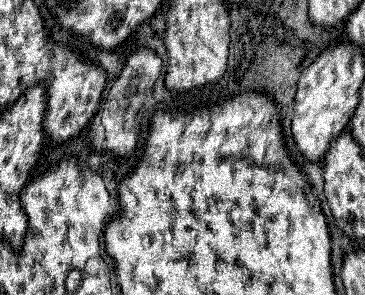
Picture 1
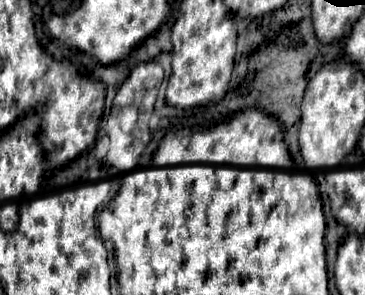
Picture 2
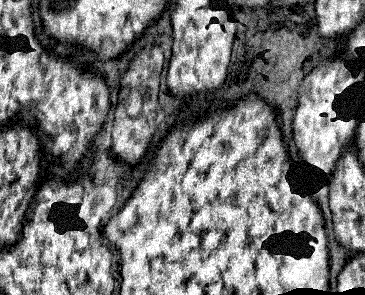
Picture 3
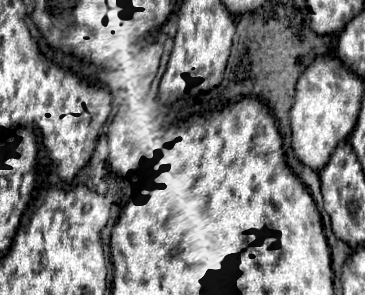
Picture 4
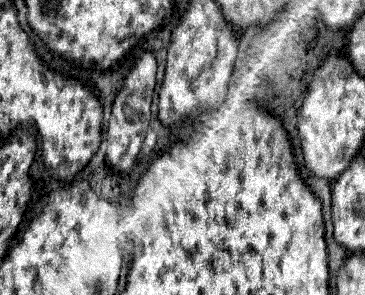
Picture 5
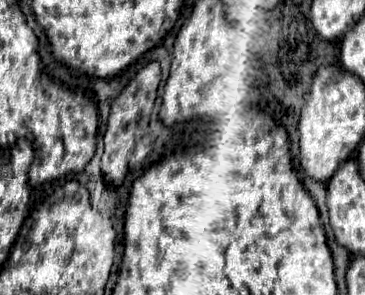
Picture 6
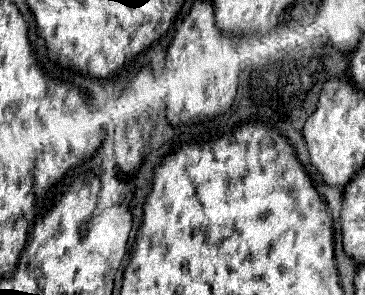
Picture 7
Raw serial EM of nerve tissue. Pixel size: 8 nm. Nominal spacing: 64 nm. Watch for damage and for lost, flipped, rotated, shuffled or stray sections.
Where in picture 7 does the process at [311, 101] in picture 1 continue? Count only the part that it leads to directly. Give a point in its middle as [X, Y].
[338, 138]

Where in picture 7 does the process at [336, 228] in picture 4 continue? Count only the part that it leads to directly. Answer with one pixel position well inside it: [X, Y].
[364, 212]

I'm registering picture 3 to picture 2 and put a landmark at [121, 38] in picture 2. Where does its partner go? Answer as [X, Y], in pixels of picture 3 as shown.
[122, 24]

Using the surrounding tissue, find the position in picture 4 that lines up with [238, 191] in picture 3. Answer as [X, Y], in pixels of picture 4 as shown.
[234, 185]

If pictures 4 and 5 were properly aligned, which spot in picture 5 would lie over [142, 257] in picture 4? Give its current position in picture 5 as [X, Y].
[160, 242]

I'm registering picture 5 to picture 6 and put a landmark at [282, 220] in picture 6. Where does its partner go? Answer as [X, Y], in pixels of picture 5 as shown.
[285, 225]

